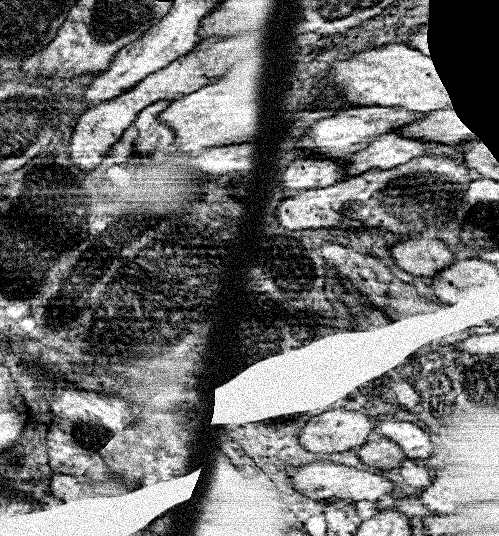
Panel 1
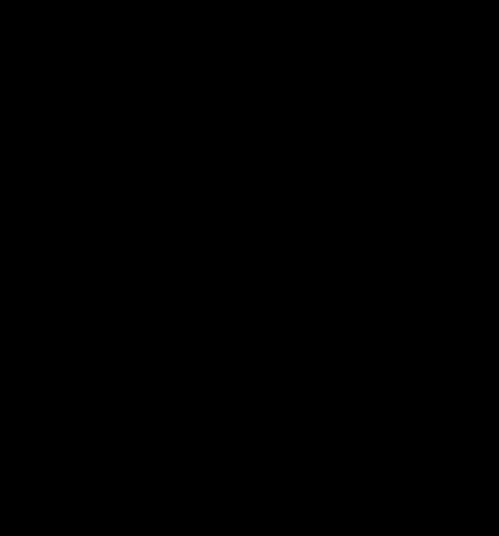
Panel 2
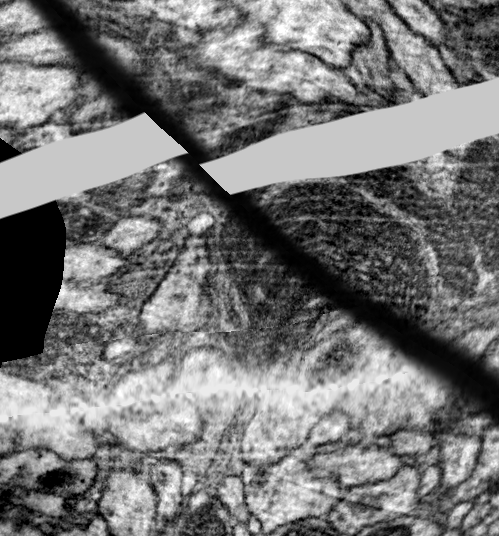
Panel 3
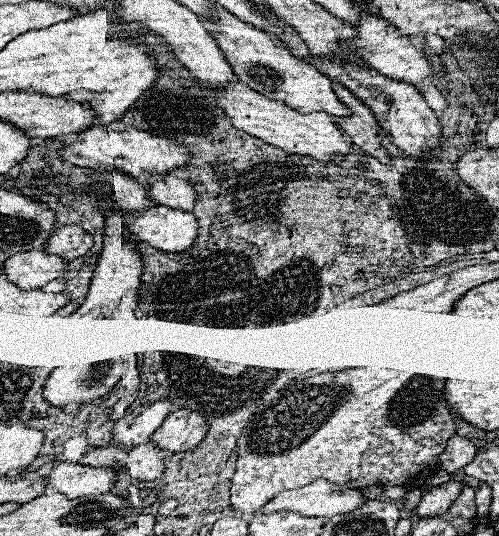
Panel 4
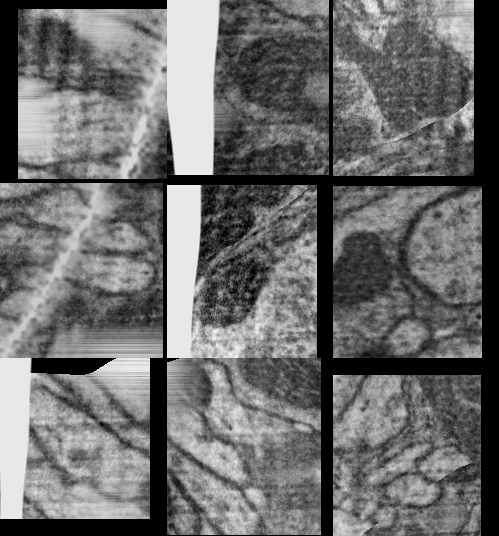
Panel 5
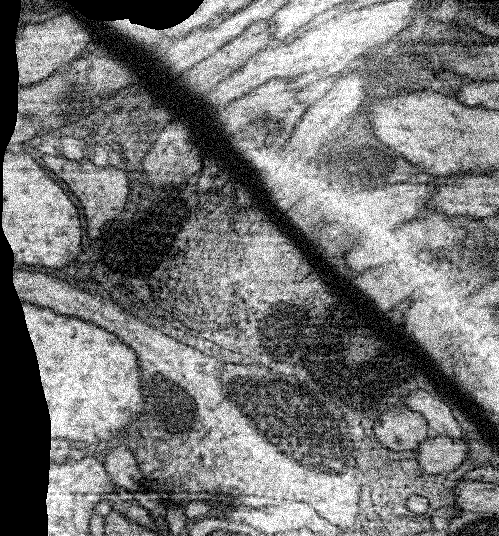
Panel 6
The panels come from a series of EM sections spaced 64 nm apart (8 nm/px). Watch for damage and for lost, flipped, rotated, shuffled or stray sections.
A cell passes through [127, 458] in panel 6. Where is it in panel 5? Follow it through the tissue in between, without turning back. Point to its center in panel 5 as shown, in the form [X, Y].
[409, 339]

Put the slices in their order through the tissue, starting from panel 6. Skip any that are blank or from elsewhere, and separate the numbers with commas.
6, 4, 5, 3, 1

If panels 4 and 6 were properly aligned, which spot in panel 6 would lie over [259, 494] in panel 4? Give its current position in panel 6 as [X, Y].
[325, 505]

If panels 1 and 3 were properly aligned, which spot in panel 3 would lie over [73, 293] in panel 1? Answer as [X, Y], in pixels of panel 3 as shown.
[456, 262]

